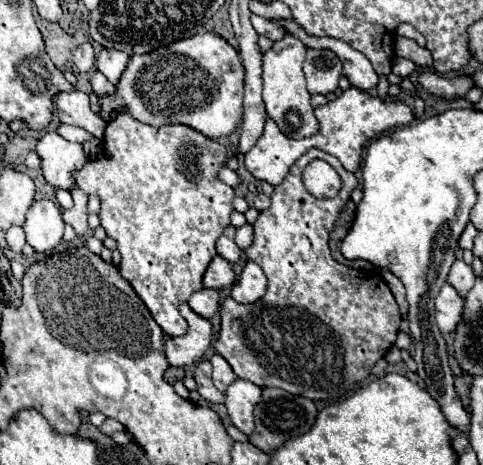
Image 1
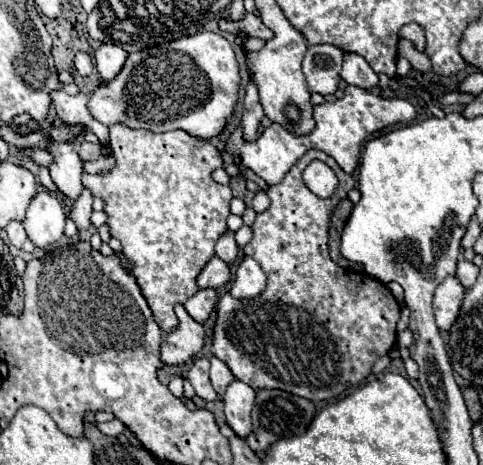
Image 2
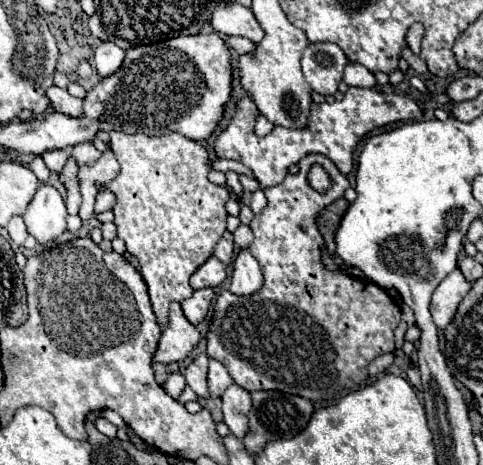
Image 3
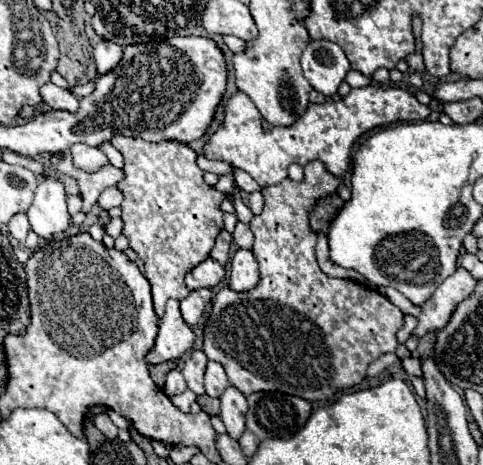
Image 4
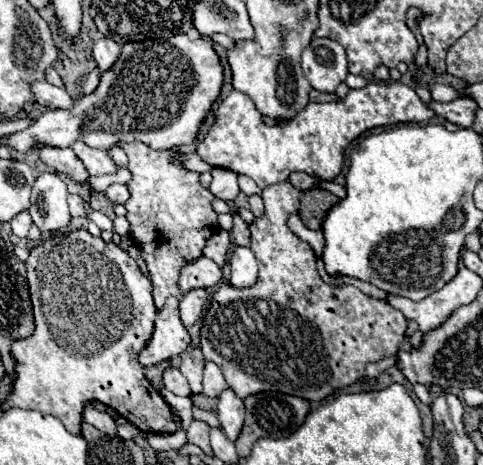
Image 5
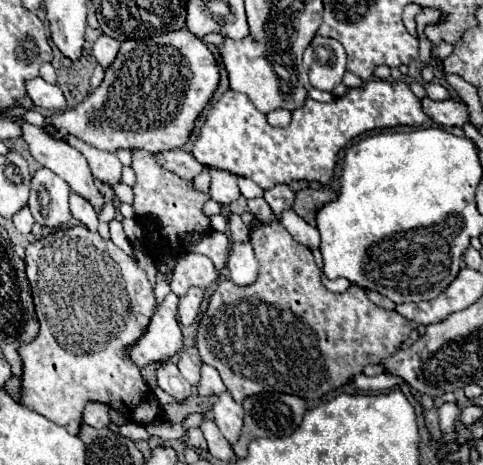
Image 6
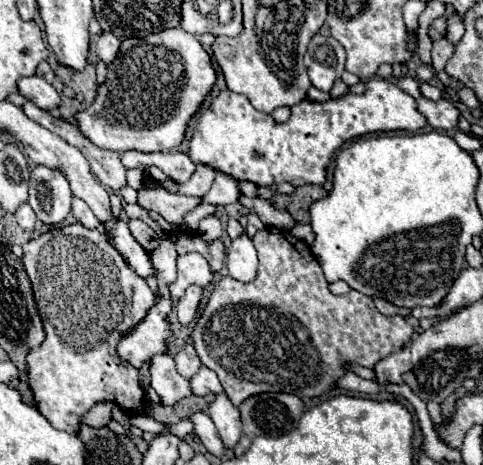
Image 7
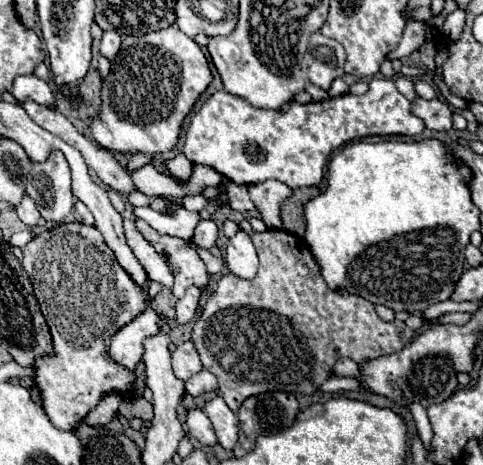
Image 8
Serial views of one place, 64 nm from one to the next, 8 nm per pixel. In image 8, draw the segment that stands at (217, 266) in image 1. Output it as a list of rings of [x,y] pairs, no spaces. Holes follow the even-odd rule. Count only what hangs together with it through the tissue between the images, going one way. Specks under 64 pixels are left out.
[[[136,220],[136,228],[144,234],[144,238],[156,248],[156,252],[164,254],[174,270],[176,282],[174,282],[174,296],[182,298],[184,292],[190,286],[198,286],[204,288],[208,284],[208,272],[204,268],[204,262],[200,260],[196,248],[192,248],[188,244],[188,240],[182,238],[174,238],[174,236],[166,236],[156,232],[148,222],[144,220]]]

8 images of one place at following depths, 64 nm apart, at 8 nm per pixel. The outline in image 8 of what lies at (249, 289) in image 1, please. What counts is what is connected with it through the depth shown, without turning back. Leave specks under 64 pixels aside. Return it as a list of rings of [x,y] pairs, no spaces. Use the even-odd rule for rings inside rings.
[[[238,230],[236,236],[232,236],[228,240],[226,264],[228,264],[230,272],[240,276],[240,278],[252,280],[256,276],[258,256],[256,256],[256,248],[254,248],[254,244],[246,232]]]

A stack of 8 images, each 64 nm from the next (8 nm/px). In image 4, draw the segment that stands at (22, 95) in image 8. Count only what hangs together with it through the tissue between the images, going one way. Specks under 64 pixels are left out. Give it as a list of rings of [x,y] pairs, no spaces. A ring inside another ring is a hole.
[[[52,82],[40,86],[40,96],[42,96],[42,102],[54,110],[76,112],[76,108],[78,108],[78,100],[72,96],[72,92],[66,88],[58,88]]]

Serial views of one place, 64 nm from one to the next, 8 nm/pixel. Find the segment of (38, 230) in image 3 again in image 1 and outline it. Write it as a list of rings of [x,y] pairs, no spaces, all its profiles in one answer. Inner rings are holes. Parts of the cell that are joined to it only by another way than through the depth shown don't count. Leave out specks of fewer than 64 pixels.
[[[48,198],[36,200],[28,210],[24,232],[28,244],[36,252],[40,254],[50,252],[56,244],[60,244],[64,234],[64,220],[62,220],[60,206]]]

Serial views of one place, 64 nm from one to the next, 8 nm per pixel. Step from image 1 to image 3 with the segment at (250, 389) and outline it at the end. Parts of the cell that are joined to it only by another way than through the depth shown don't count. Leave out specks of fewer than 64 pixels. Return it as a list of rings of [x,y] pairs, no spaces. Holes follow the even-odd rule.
[[[232,384],[226,388],[222,394],[222,412],[224,412],[224,422],[230,428],[230,434],[236,438],[244,438],[248,432],[248,410],[252,406],[250,394],[240,388],[238,384]]]

